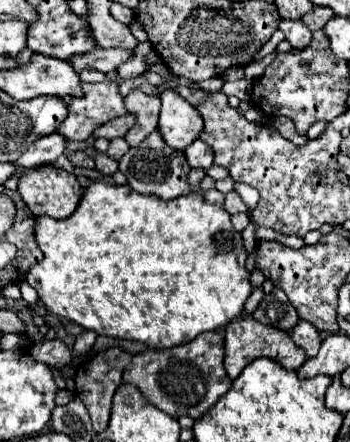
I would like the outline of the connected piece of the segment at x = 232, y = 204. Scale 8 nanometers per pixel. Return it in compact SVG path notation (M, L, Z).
M237 191L227 193L227 197L225 197L225 209L227 209L227 213L229 213L229 215L249 211L249 207L243 203L243 199L239 197L239 193L237 193Z

